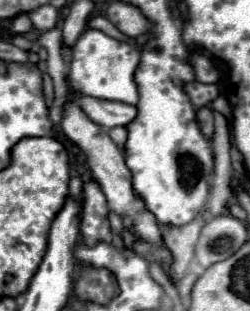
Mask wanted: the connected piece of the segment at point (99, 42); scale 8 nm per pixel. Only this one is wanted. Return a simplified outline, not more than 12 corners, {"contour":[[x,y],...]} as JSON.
{"contour":[[87,29],[73,47],[75,97],[137,105],[141,51]]}

